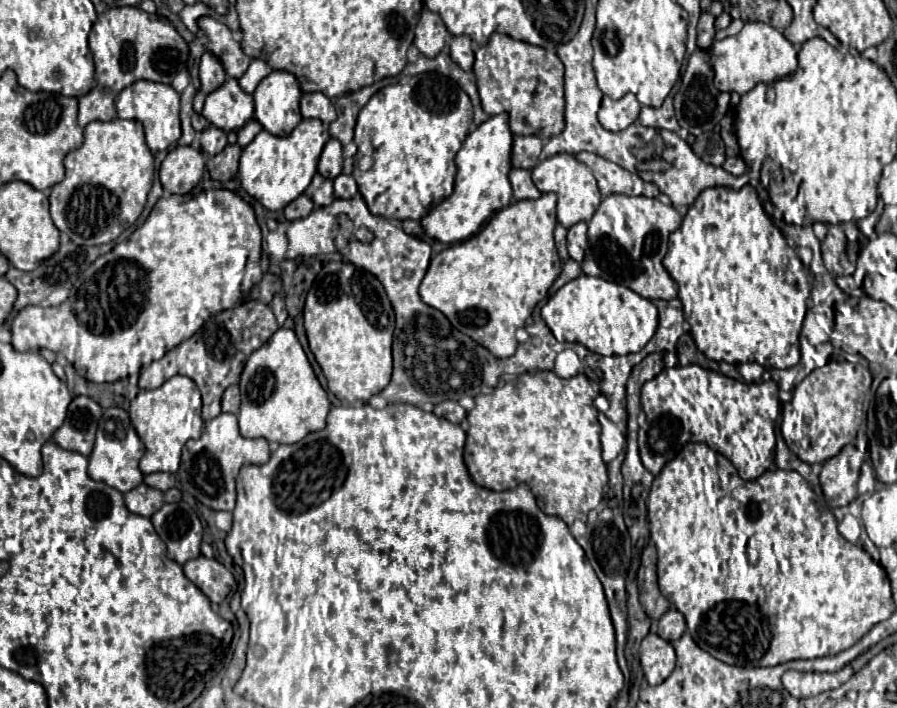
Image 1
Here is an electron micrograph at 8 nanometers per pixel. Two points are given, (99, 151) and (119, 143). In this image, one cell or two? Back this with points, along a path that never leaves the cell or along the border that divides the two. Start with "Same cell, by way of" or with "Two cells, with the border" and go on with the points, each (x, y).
Same cell, by way of (109, 151)

